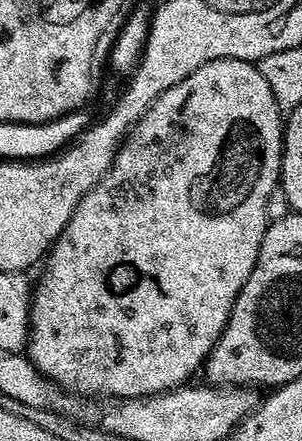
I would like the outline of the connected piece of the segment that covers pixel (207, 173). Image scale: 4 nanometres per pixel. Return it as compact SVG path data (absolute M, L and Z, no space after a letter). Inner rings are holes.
M216 59L215 61L206 61L204 67L200 67L196 71L192 71L192 75L188 75L184 79L180 79L180 83L176 83L172 87L168 87L168 91L164 91L149 107L144 111L144 115L139 119L134 128L126 135L122 146L118 148L118 154L114 156L114 162L108 167L108 171L100 179L100 183L96 183L96 187L92 187L92 191L88 191L88 195L84 195L84 199L80 199L80 203L76 207L76 211L72 211L72 219L68 219L68 223L64 227L64 231L60 231L60 235L55 239L54 244L50 246L48 256L45 258L44 266L46 270L42 273L42 278L36 281L32 289L30 299L30 325L28 328L28 356L38 370L46 376L47 380L54 382L55 385L61 385L63 390L78 391L74 389L87 389L90 393L99 393L102 399L117 399L120 397L153 397L155 393L166 393L169 389L177 389L185 386L191 380L190 377L194 372L201 370L206 364L207 357L214 350L214 344L220 339L220 335L224 331L224 327L230 318L232 307L236 303L236 299L240 295L240 291L244 287L244 283L248 283L248 275L252 275L252 267L256 267L256 259L260 251L260 243L264 239L264 231L267 227L266 208L268 207L268 195L272 195L272 191L279 188L280 174L282 172L282 138L284 136L284 113L278 108L278 100L276 95L272 95L272 87L268 83L268 79L264 79L261 68L255 62L241 61L240 59Z

